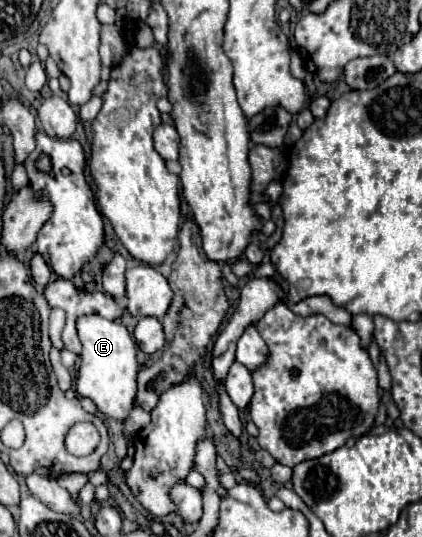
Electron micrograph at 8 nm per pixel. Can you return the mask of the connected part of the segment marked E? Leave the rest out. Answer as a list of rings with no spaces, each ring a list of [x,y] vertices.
[[[98,314],[78,318],[76,328],[82,342],[82,366],[78,372],[76,392],[90,398],[106,418],[124,424],[136,404],[136,376],[140,368],[136,360],[136,344],[120,322],[110,322]]]

